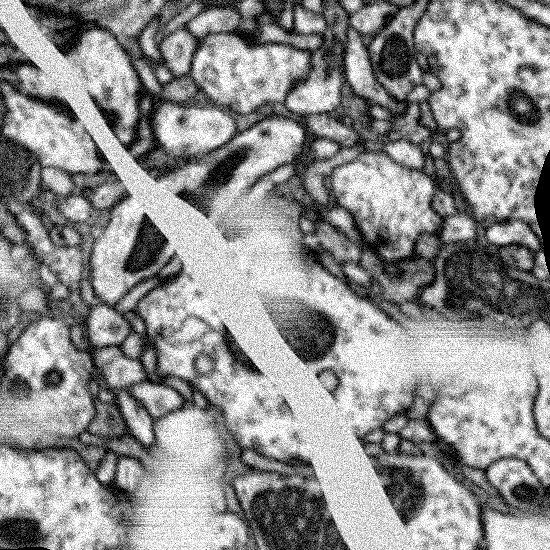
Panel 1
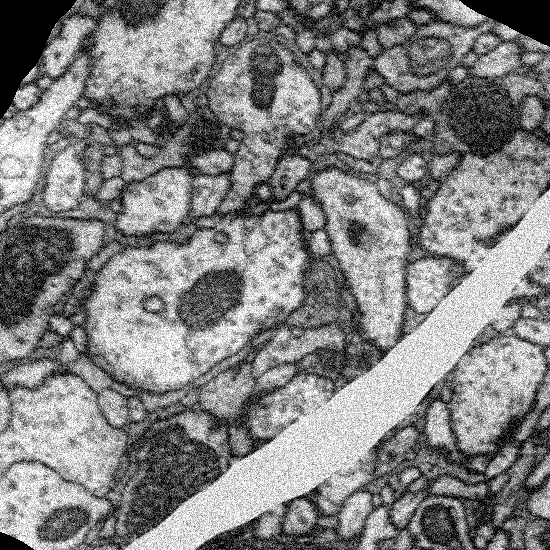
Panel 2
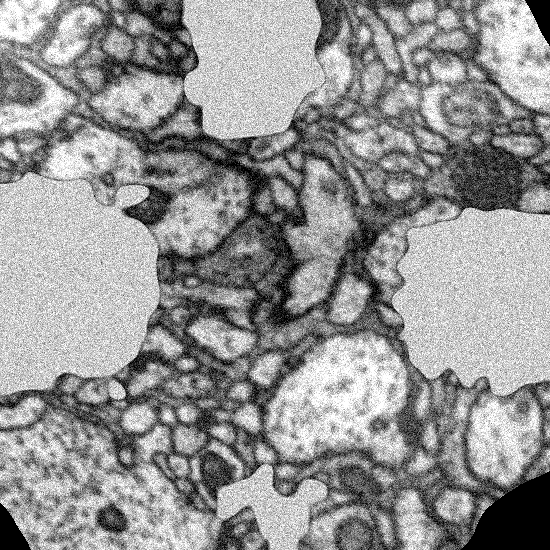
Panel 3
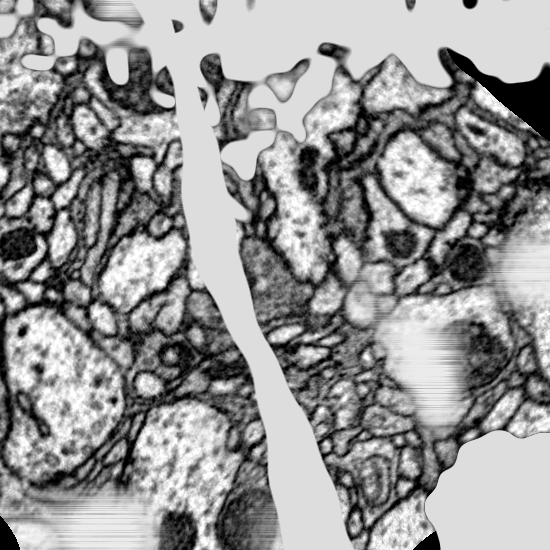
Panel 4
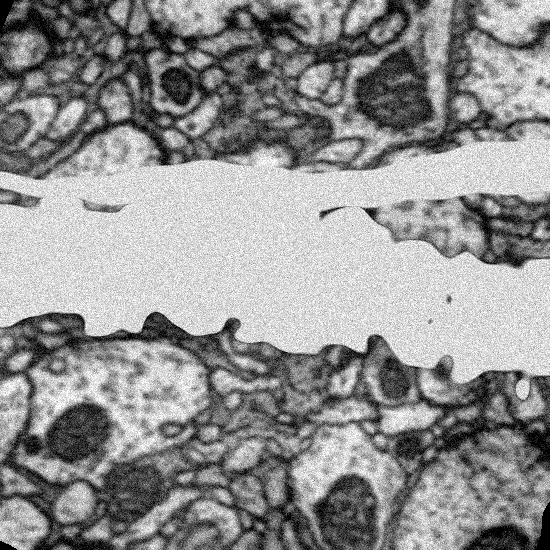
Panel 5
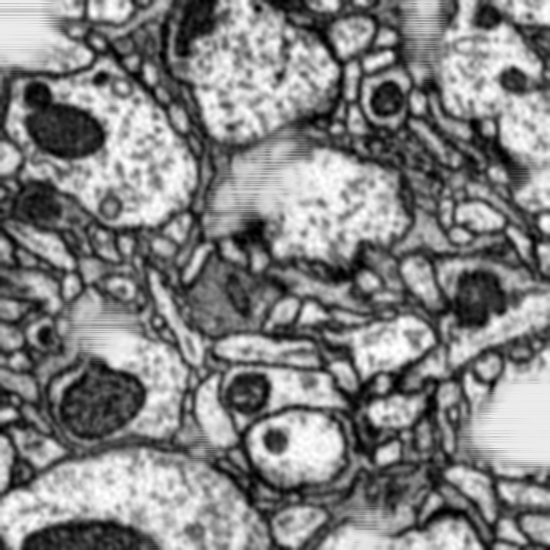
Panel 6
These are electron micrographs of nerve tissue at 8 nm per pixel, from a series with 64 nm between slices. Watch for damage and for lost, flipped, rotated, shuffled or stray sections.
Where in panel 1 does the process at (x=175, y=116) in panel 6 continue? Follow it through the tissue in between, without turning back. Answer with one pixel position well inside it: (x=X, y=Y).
(x=179, y=48)

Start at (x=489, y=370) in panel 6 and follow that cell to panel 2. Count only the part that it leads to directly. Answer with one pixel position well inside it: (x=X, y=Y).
(x=114, y=407)

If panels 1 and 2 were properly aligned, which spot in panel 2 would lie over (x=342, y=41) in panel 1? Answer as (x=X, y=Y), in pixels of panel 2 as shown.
(x=474, y=481)

